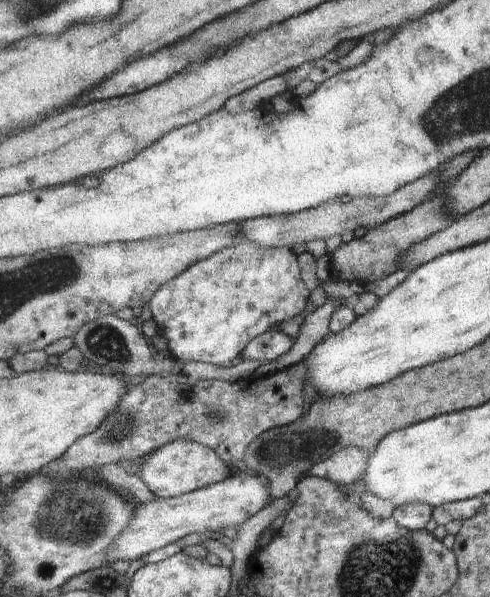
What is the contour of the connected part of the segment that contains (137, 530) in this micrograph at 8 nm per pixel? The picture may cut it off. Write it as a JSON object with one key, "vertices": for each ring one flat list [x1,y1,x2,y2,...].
{"vertices":[[240,472,188,494,170,498,156,497,149,504,144,503,136,508,136,518,116,540,108,558,112,562,140,560,142,556,166,548,166,545,175,543,192,532,221,531,222,528,244,524,248,518,254,518,254,514,265,509,271,501,270,486,264,478]]}

